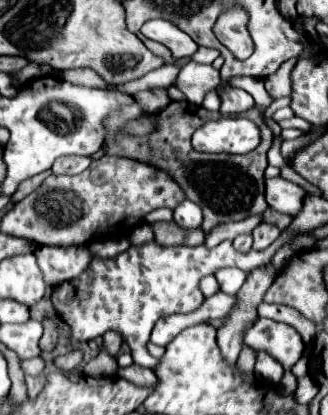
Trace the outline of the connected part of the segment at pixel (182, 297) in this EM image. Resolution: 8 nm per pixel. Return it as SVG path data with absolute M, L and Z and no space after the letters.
M285 228L271 248L249 250L241 254L231 242L221 242L219 246L207 250L205 246L159 246L157 242L147 242L143 246L131 246L113 258L93 258L91 264L77 280L65 280L51 288L51 304L55 314L71 328L71 338L77 342L89 342L115 330L123 342L129 344L135 364L143 368L153 368L159 360L147 352L149 334L161 316L193 312L205 300L199 290L199 280L213 274L215 268L237 266L245 272L267 264L271 256L289 240L293 232Z

